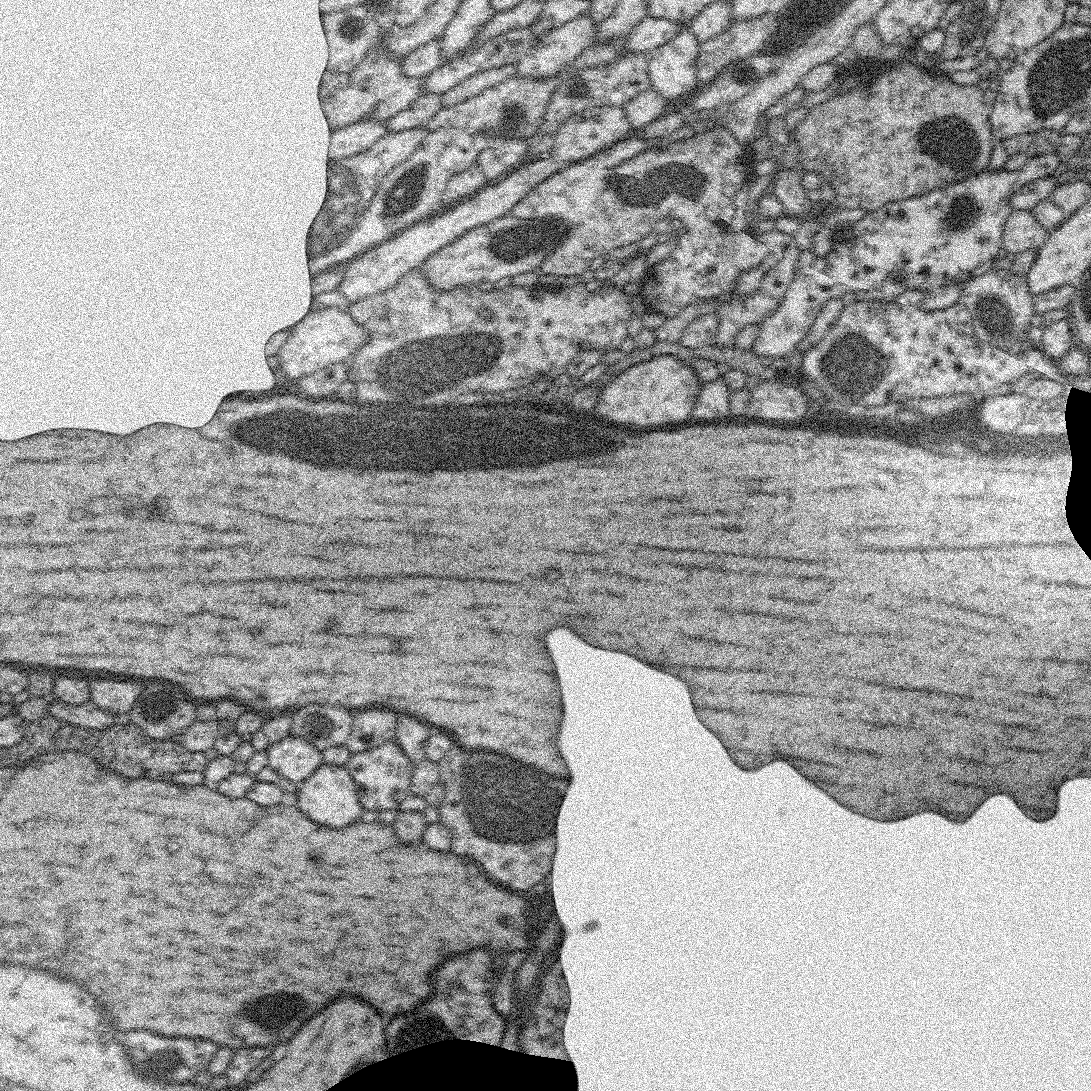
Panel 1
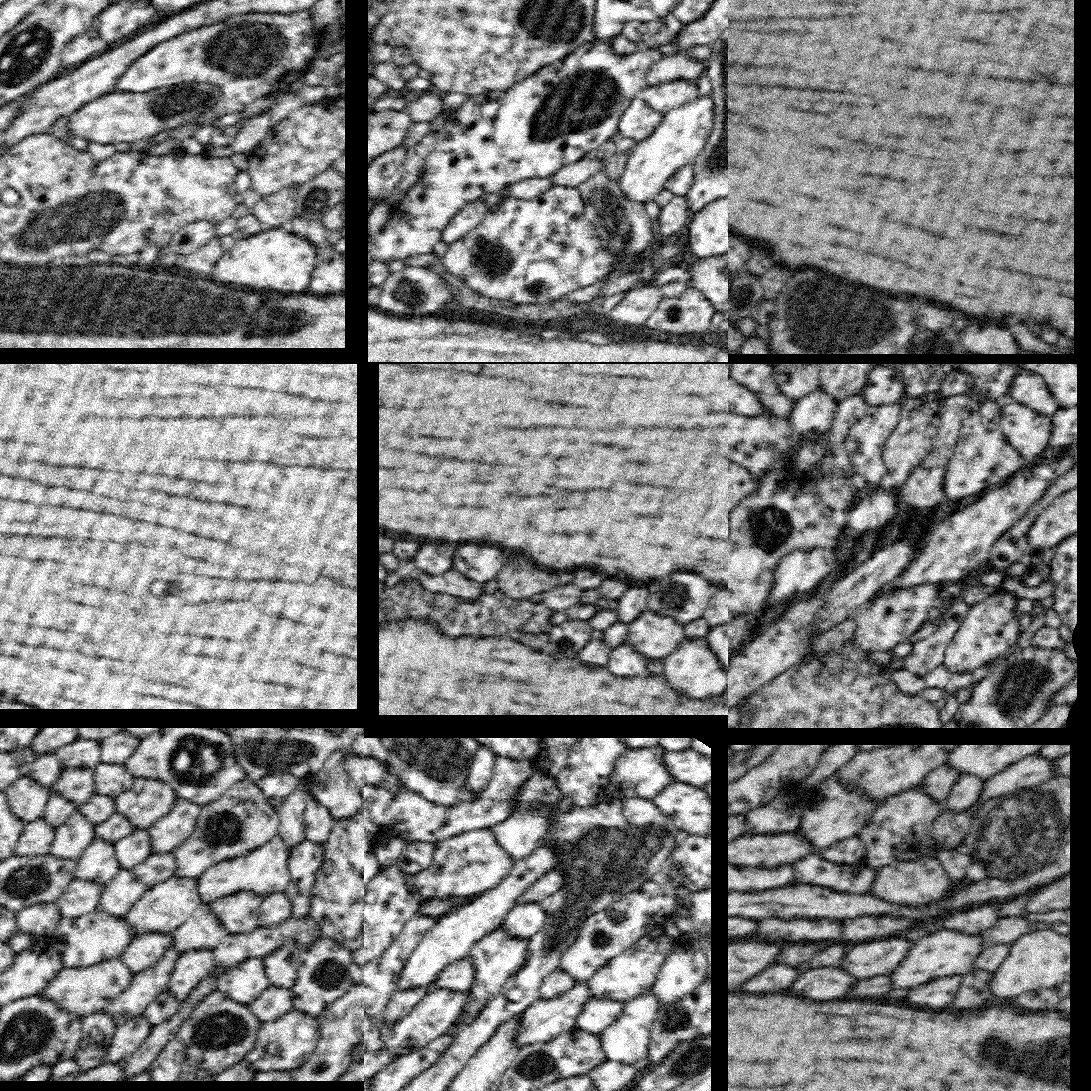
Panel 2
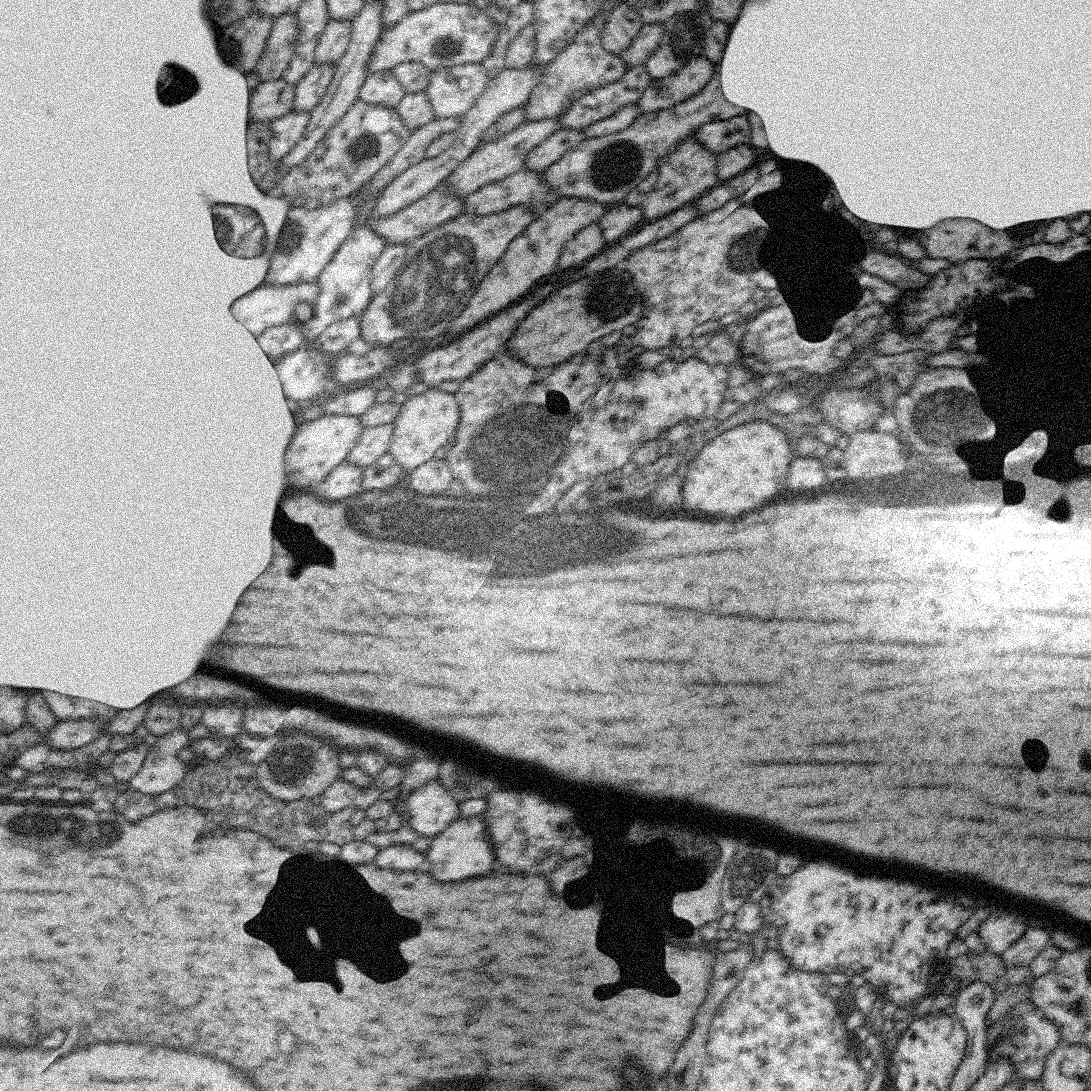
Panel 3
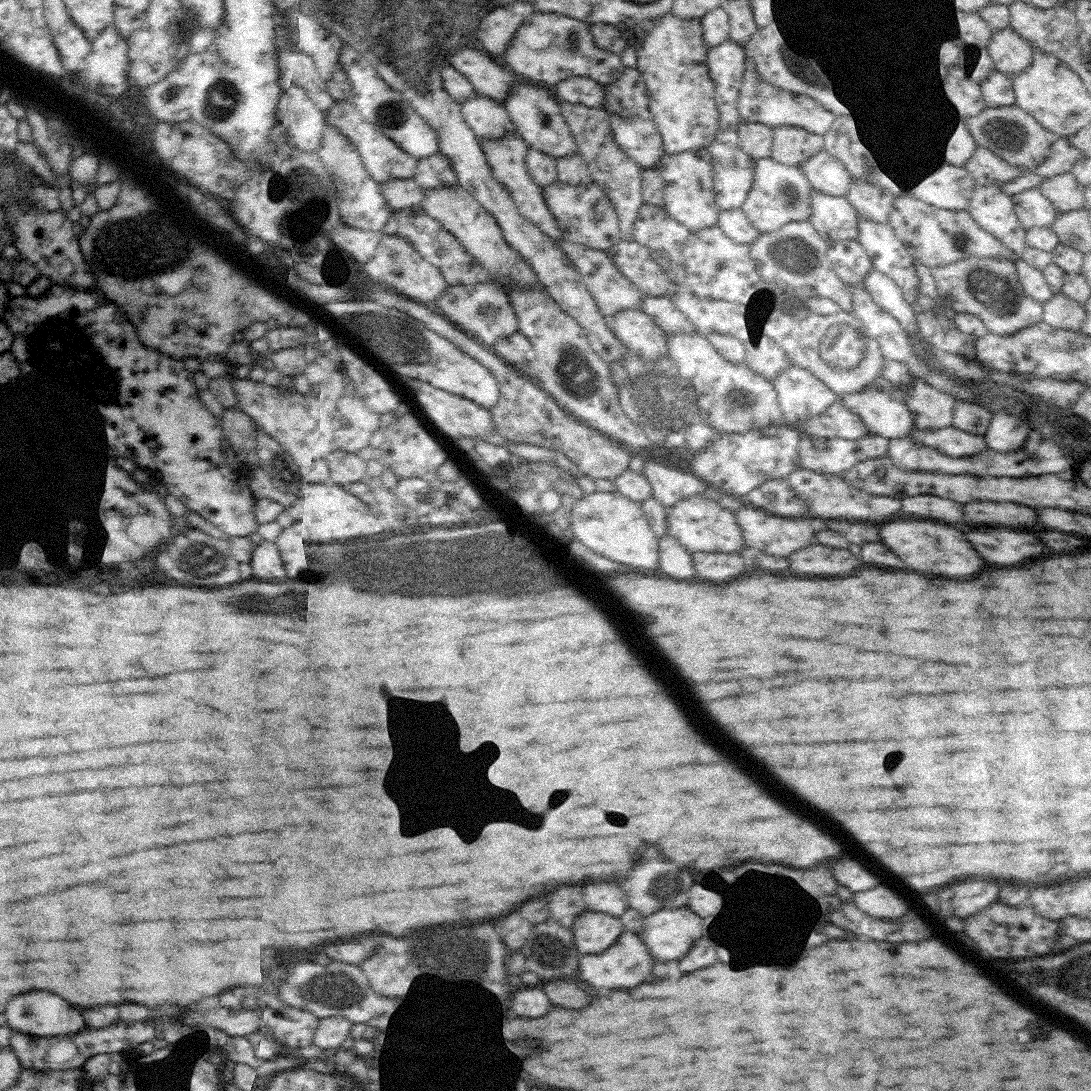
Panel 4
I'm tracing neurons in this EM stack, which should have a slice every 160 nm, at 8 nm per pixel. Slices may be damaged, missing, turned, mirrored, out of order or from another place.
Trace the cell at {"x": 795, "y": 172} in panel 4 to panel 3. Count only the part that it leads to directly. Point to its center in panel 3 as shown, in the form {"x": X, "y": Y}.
{"x": 380, "y": 88}

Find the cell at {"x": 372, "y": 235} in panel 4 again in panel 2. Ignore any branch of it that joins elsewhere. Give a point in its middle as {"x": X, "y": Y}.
{"x": 610, "y": 1076}

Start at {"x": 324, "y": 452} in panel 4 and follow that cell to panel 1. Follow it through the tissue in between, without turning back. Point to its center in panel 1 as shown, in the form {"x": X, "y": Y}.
{"x": 612, "y": 200}

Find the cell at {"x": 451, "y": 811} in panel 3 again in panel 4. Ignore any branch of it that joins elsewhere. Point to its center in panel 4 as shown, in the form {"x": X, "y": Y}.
{"x": 670, "y": 934}

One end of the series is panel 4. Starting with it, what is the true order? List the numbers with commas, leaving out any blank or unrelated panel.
4, 2, 1, 3

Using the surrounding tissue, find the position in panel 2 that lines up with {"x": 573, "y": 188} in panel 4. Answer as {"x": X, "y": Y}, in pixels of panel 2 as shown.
{"x": 418, "y": 999}

